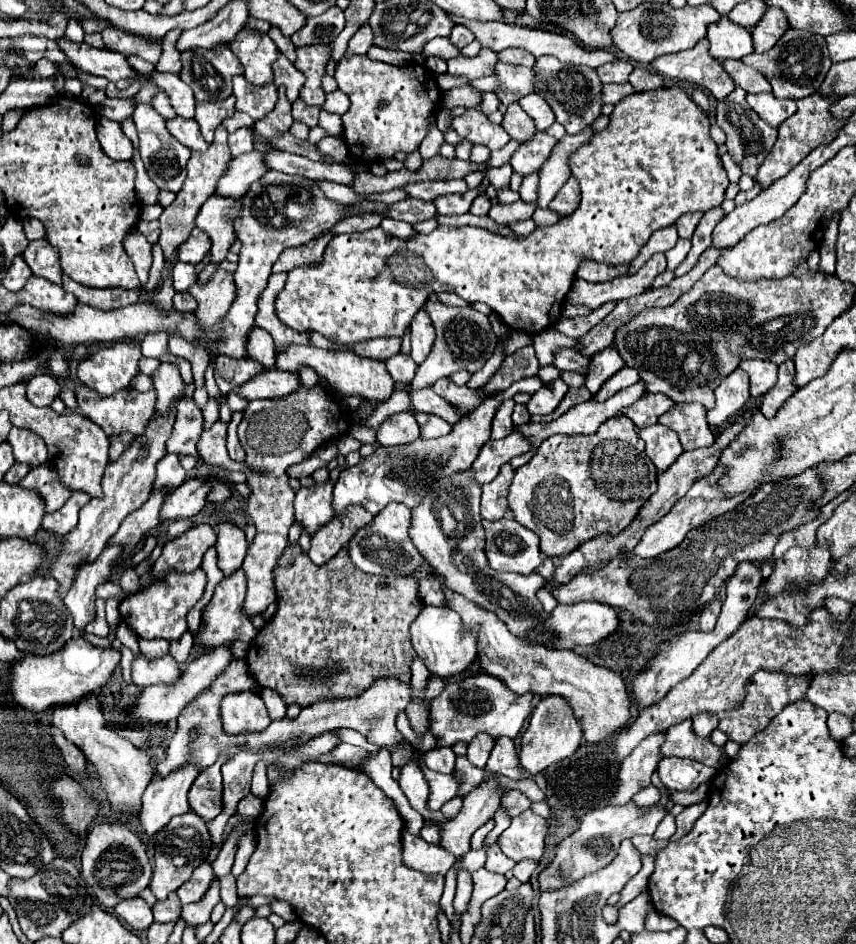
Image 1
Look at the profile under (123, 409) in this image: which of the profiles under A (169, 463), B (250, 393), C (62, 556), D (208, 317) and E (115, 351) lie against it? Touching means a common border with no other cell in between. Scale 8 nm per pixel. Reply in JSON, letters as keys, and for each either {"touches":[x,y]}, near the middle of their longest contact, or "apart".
{"A":"apart","B":"apart","C":{"touches":[146,424]},"D":"apart","E":{"touches":[105,395]}}

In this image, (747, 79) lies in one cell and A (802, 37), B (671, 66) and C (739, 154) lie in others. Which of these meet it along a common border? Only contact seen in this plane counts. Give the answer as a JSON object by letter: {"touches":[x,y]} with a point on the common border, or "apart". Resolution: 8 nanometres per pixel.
{"A":{"touches":[759,72]},"B":{"touches":[728,74]},"C":{"touches":[742,89]}}

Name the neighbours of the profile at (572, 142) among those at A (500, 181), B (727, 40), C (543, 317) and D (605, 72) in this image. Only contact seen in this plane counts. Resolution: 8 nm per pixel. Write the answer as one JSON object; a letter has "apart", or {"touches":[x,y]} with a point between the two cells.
{"A":"apart","B":"apart","C":{"touches":[573,151]},"D":"apart"}

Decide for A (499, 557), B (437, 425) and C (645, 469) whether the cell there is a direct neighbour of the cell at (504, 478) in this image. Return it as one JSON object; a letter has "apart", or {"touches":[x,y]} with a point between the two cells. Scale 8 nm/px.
{"A":{"touches":[494,520]},"B":"apart","C":{"touches":[508,492]}}

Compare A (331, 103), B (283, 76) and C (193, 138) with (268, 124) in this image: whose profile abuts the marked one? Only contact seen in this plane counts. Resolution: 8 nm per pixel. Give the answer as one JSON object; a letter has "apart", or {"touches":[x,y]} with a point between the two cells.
{"A":"apart","B":{"touches":[285,93]},"C":"apart"}

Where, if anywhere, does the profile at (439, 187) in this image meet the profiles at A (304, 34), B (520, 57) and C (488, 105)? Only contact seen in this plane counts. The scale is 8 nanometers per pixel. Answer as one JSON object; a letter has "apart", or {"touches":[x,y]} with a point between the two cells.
{"A":"apart","B":"apart","C":"apart"}

